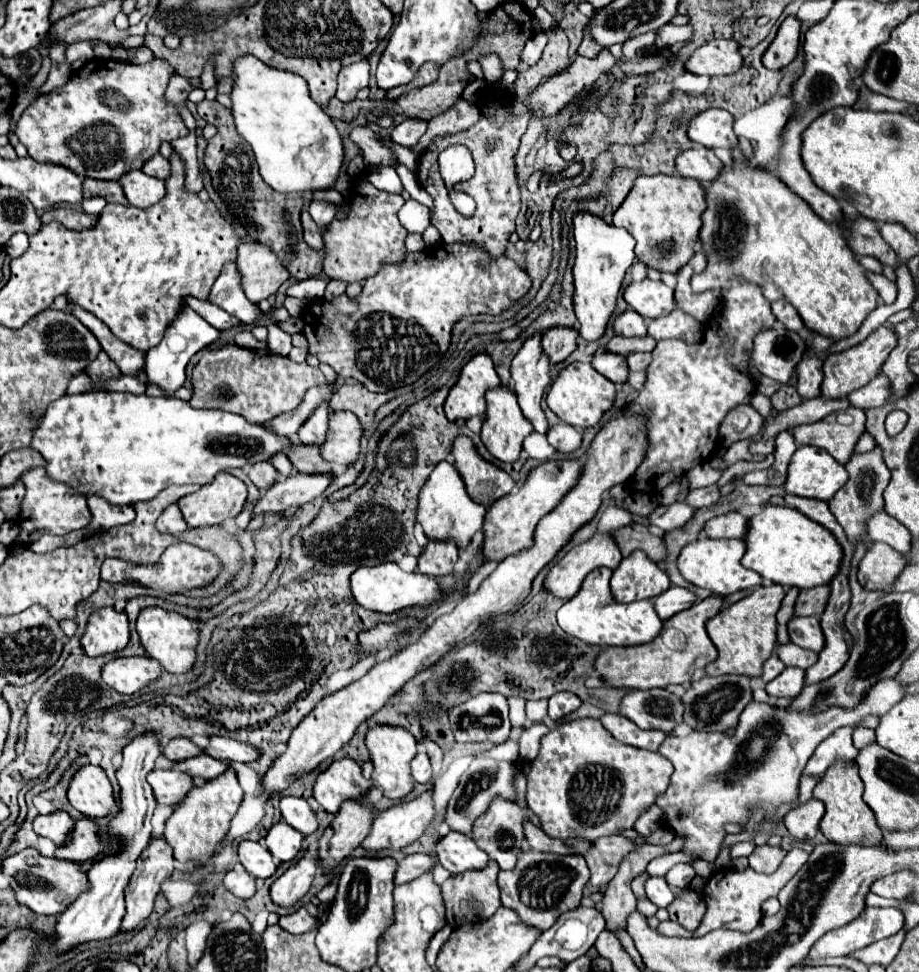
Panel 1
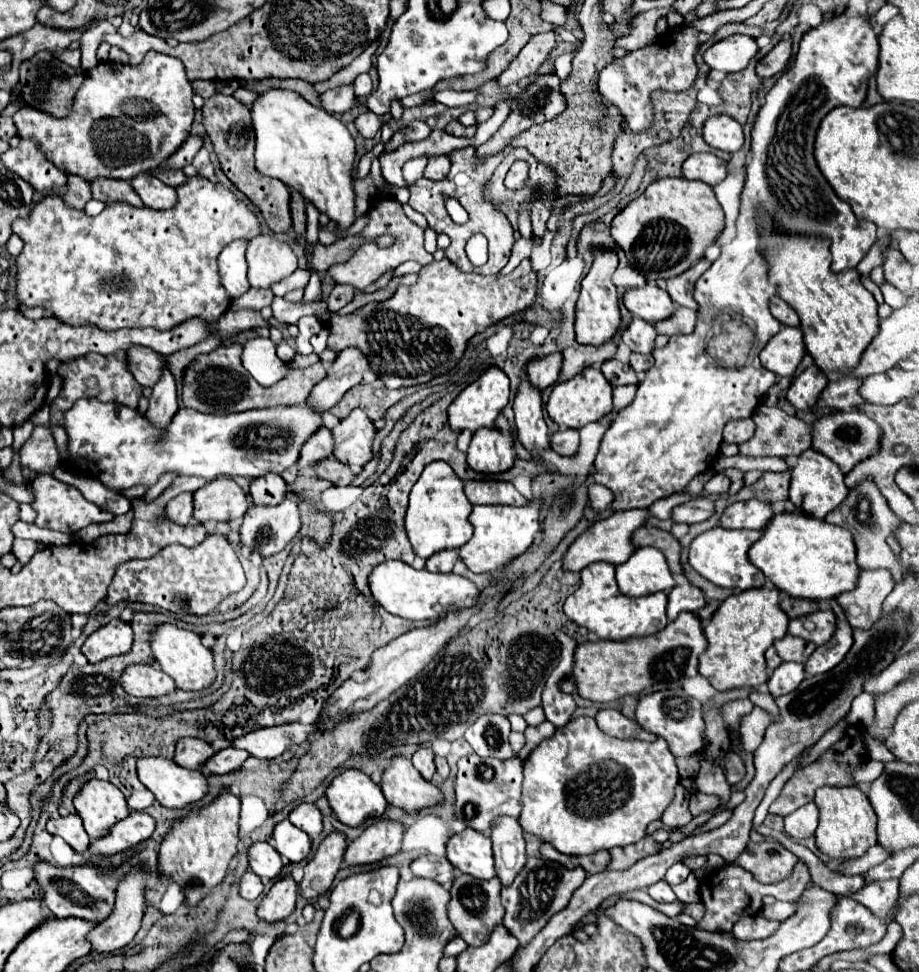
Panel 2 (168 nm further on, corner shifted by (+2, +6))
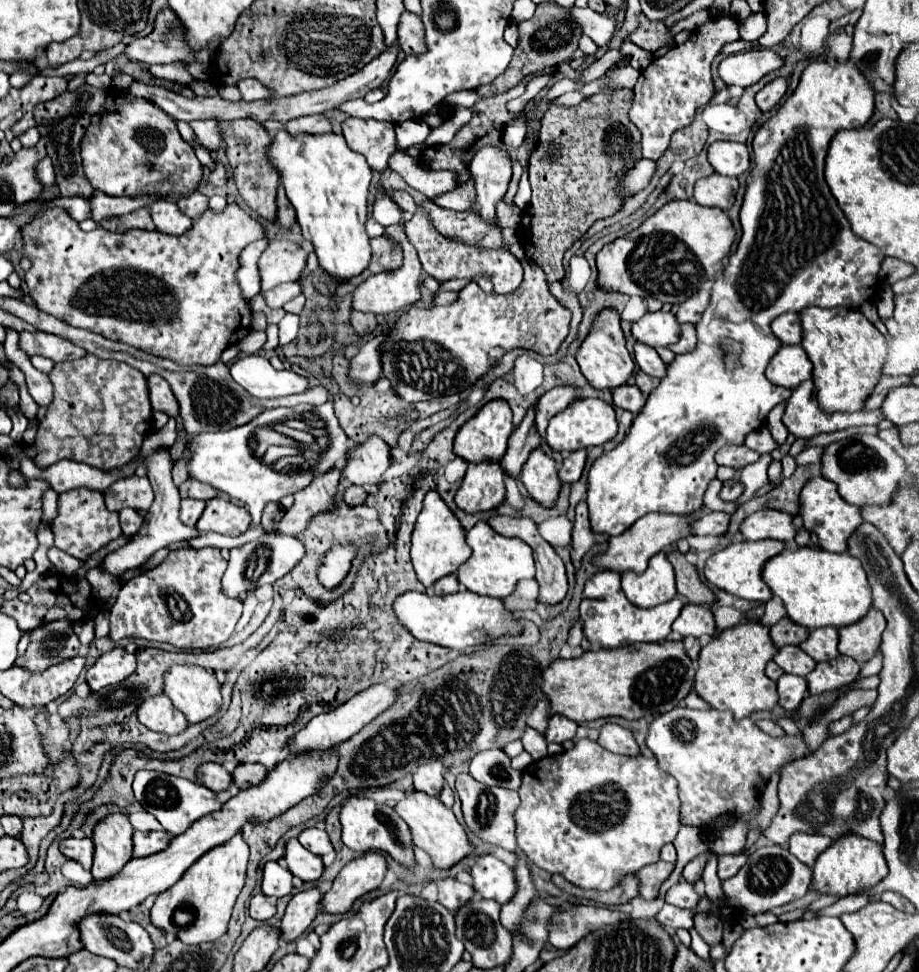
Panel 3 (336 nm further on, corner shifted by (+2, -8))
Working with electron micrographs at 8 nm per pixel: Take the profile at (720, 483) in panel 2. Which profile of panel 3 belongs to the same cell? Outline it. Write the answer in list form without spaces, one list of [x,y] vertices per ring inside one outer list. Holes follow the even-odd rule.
[[[731,479],[731,481],[725,481],[725,483],[723,483],[723,489],[721,489],[719,497],[721,497],[723,501],[735,501],[741,493],[743,493],[743,485],[741,485],[741,481]]]

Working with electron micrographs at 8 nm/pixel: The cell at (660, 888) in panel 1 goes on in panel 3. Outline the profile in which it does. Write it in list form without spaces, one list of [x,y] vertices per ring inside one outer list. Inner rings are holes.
[[[665,903],[661,907],[661,911],[655,915],[655,919],[663,925],[663,927],[673,927],[673,929],[689,929],[693,925],[693,913],[689,909],[679,909],[673,907],[669,903]]]

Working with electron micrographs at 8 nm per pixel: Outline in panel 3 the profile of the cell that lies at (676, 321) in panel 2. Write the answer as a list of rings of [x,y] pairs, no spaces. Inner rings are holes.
[[[685,323],[681,325],[681,339],[675,343],[675,345],[669,345],[669,349],[673,353],[687,353],[687,351],[693,351],[697,345],[697,337],[695,337],[695,327]]]

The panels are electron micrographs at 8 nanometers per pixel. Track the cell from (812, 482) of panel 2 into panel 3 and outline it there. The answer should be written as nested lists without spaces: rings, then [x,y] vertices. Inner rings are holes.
[[[813,477],[809,479],[809,483],[805,483],[799,497],[799,517],[803,519],[803,527],[811,535],[811,543],[833,553],[847,551],[847,537],[863,523],[859,509],[851,503],[845,503],[845,499],[841,499],[837,491],[837,485],[825,477]]]

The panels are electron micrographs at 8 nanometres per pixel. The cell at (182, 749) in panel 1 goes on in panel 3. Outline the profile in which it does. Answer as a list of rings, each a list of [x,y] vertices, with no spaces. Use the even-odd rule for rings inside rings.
[[[203,763],[197,769],[197,779],[211,791],[223,791],[231,783],[231,775],[219,763]]]

